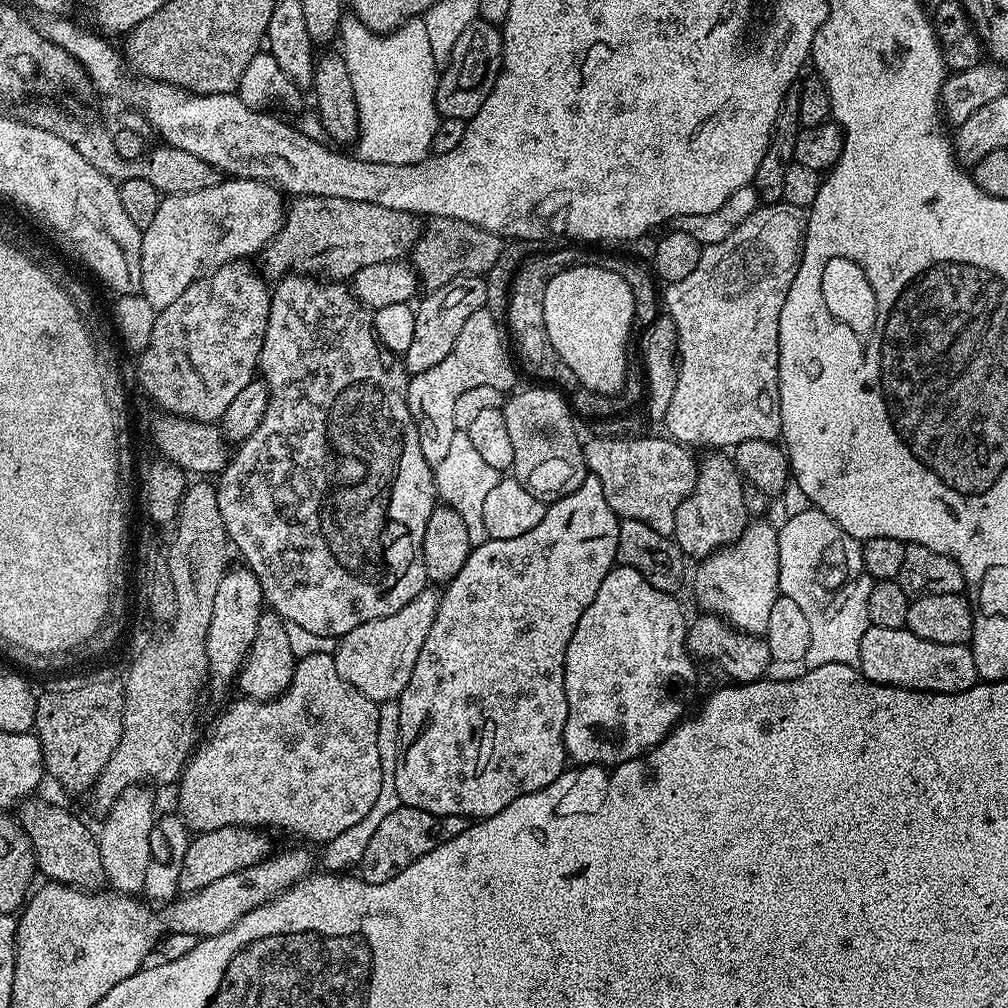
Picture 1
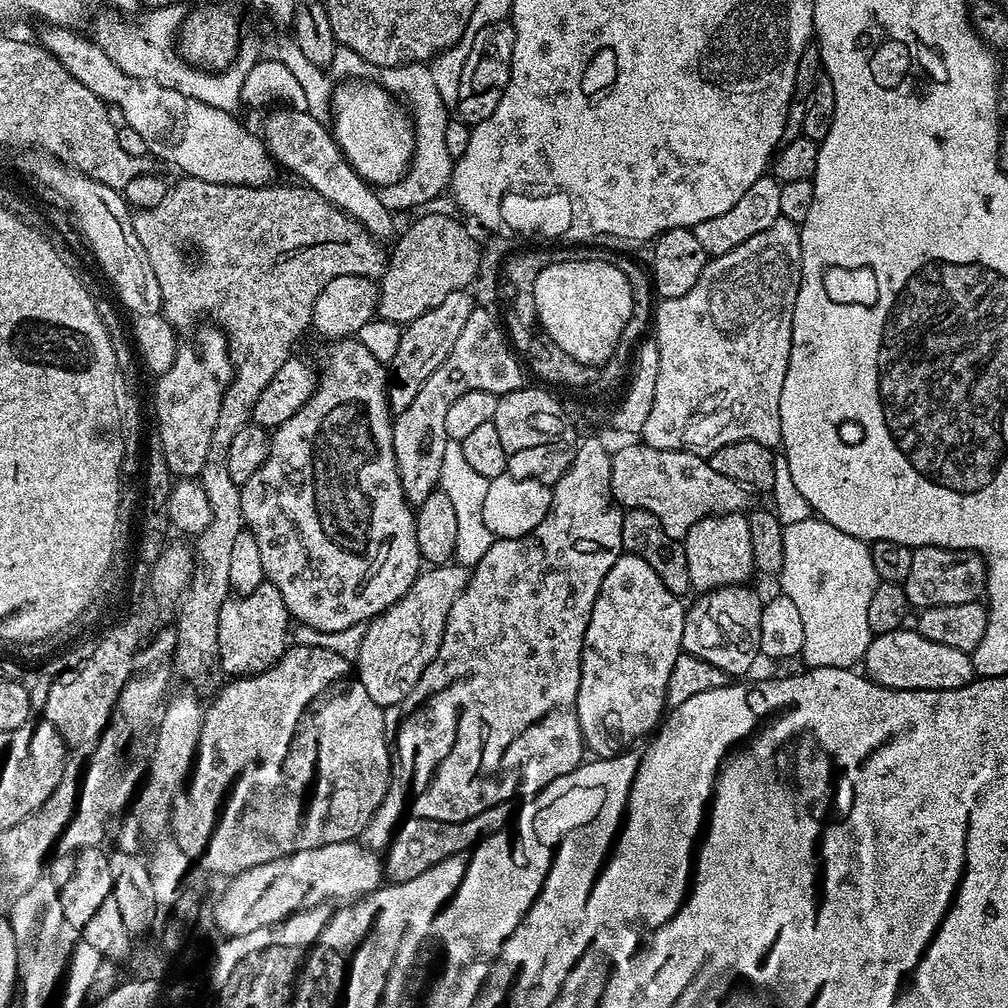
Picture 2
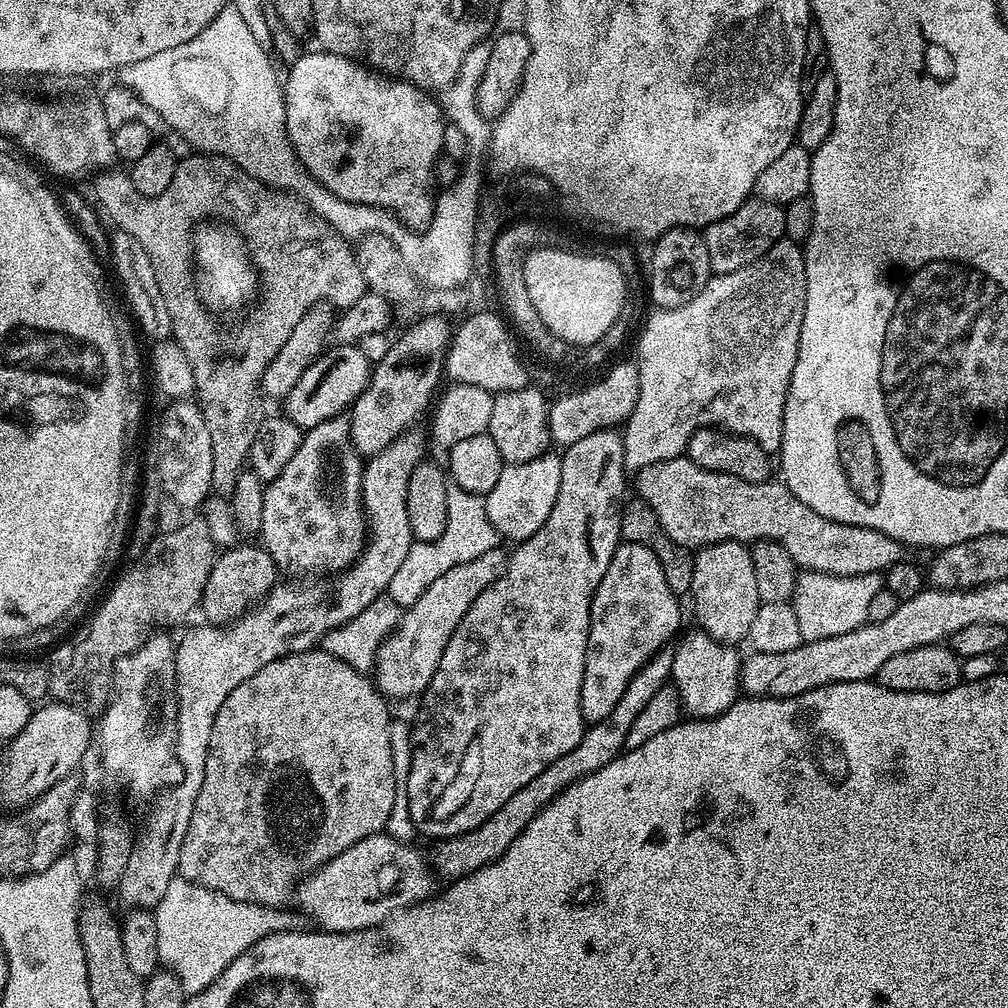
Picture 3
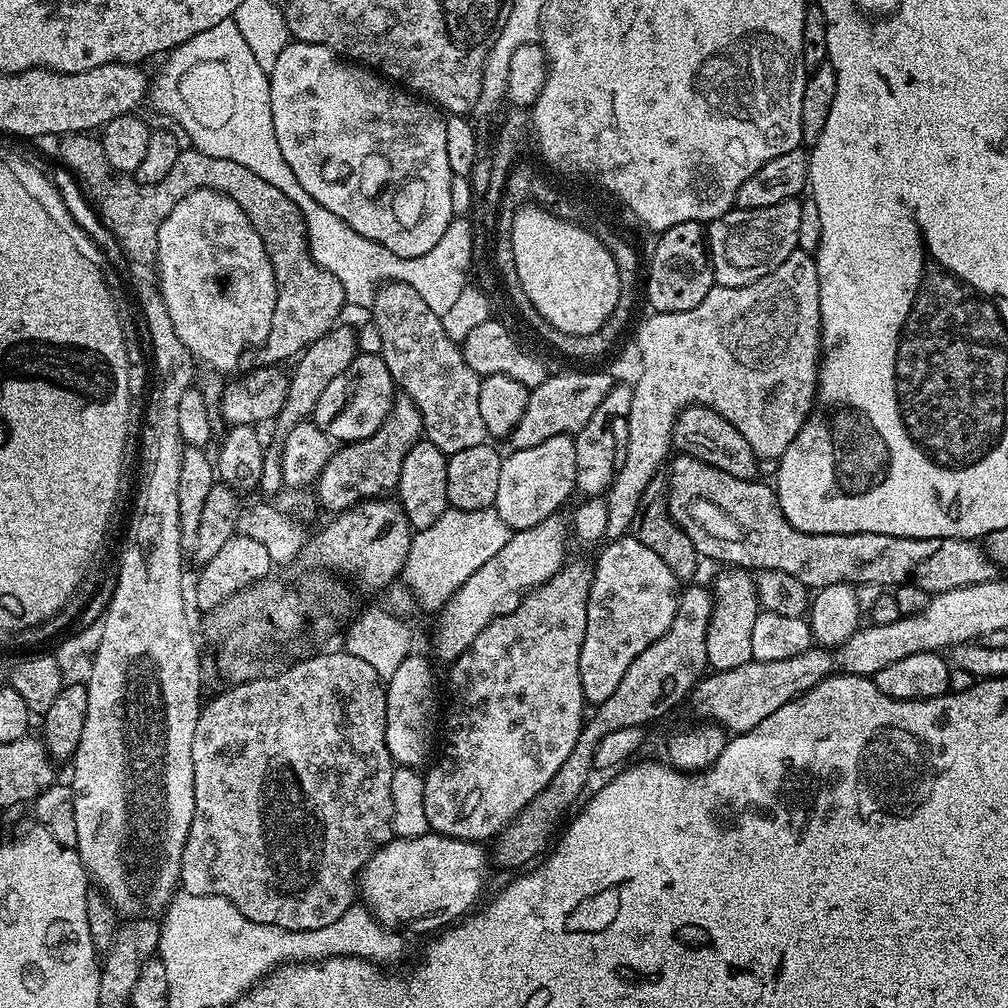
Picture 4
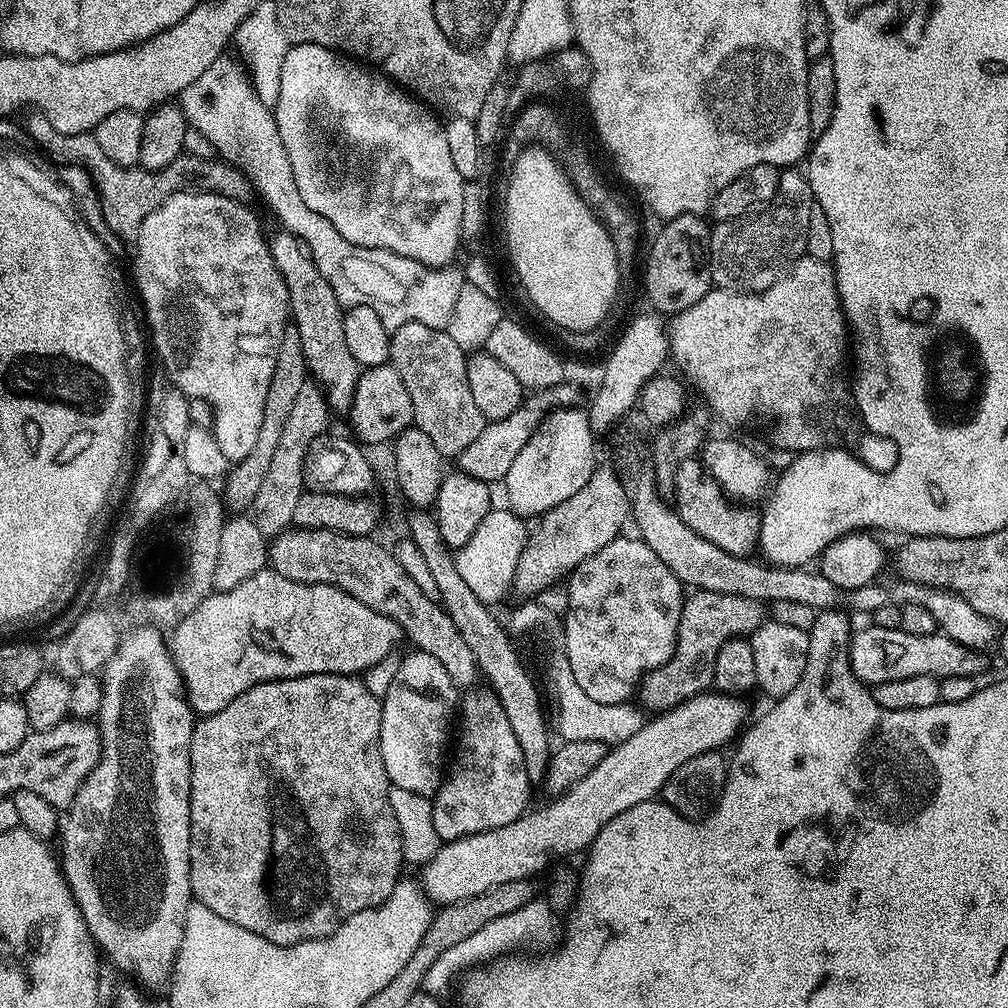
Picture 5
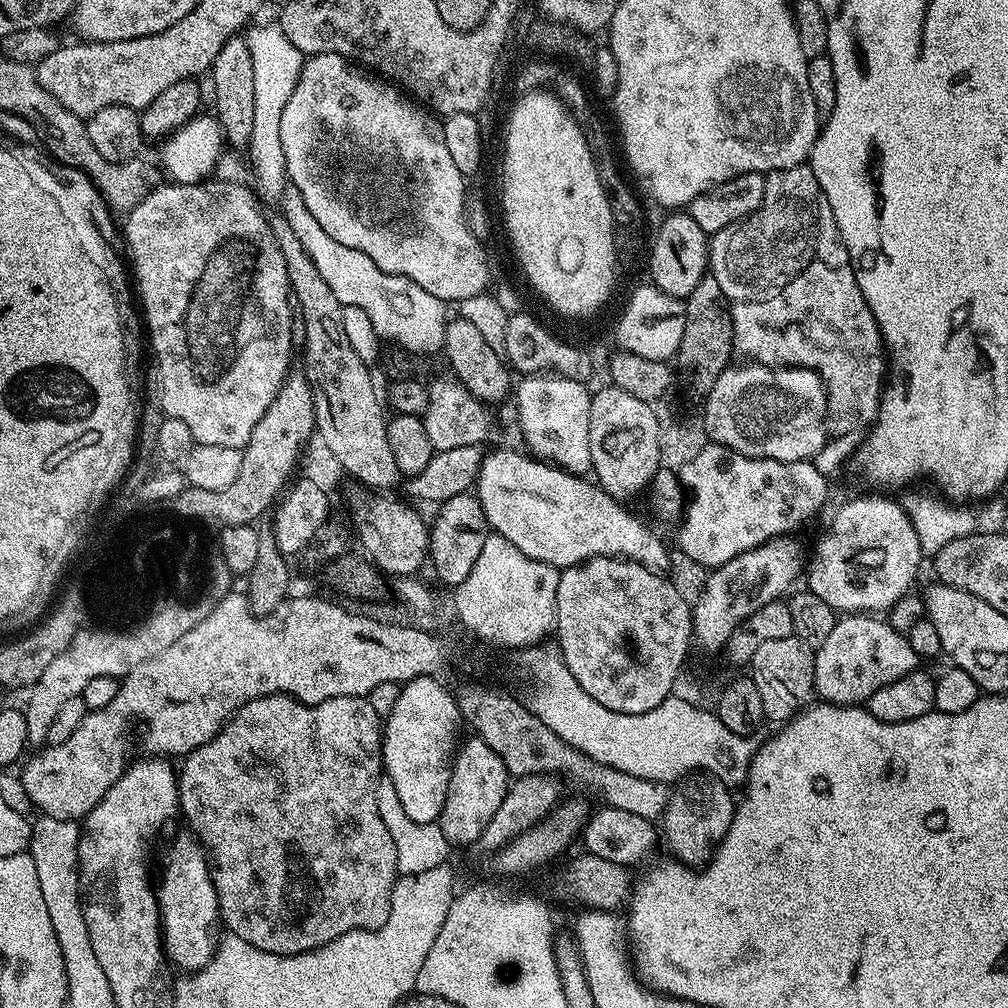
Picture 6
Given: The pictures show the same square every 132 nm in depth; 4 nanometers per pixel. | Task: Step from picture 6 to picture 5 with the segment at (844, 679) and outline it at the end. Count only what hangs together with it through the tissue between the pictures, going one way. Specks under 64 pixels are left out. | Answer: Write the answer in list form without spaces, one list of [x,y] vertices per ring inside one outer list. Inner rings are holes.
[[[867,627],[861,632],[859,629],[851,637],[848,645],[848,661],[854,675],[869,686],[892,682],[897,678],[914,678],[914,674],[934,676],[939,681],[963,675],[980,678],[988,668],[987,655],[983,651],[967,648],[961,642],[956,642],[954,638],[943,634],[919,636],[906,634],[900,627]]]

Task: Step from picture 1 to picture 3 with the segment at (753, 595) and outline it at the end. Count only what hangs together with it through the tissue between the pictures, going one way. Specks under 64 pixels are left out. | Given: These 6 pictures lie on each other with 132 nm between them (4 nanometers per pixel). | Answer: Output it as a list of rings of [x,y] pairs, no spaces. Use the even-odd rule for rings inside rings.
[[[702,630],[696,632],[685,631],[679,637],[680,645],[672,652],[672,675],[671,683],[675,684],[680,695],[680,706],[683,715],[688,718],[698,720],[710,720],[712,717],[722,714],[738,699],[740,687],[740,666],[742,663],[741,653],[736,653],[737,649],[730,644],[723,644],[707,636]]]

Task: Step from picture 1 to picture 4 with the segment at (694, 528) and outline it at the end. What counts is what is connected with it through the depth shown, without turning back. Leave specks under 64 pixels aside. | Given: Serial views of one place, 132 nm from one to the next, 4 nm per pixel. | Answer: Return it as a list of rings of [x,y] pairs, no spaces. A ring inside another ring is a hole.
[[[725,567],[724,572],[716,576],[716,585],[711,585],[712,613],[710,614],[710,626],[706,630],[706,658],[712,672],[722,670],[734,670],[734,666],[742,666],[753,660],[750,650],[750,633],[754,631],[754,618],[761,611],[760,599],[756,597],[756,582],[753,573],[747,568]]]

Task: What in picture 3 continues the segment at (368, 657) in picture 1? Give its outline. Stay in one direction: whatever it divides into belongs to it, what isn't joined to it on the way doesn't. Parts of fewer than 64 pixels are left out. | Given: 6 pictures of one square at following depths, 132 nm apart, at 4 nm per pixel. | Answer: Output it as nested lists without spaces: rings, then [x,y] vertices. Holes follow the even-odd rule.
[[[491,548],[486,554],[478,554],[478,558],[470,558],[470,562],[462,562],[462,566],[446,570],[446,574],[426,586],[418,602],[403,609],[399,626],[384,639],[376,655],[374,683],[385,697],[393,701],[408,700],[427,690],[434,670],[438,670],[438,662],[442,662],[442,650],[446,650],[446,642],[450,642],[458,622],[462,622],[474,598],[504,573],[508,556],[502,548]]]

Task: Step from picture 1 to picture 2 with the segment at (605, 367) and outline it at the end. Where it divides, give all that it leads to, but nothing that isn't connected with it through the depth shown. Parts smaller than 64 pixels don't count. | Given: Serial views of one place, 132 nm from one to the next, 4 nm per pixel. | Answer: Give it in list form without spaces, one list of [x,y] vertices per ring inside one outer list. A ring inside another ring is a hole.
[[[570,260],[546,266],[534,282],[534,303],[543,333],[580,363],[603,366],[630,319],[632,296],[626,274],[605,260]]]

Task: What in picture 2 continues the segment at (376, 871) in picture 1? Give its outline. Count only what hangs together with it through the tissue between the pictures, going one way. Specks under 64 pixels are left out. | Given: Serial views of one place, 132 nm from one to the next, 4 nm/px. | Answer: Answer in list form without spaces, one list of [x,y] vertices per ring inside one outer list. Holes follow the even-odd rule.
[[[511,803],[490,806],[490,810],[482,810],[482,814],[474,814],[474,818],[466,818],[466,822],[434,822],[434,818],[409,815],[400,821],[399,828],[396,829],[392,841],[383,853],[385,877],[393,884],[410,882],[410,878],[418,878],[418,874],[430,870],[430,866],[438,866],[438,862],[454,854],[468,852],[490,834],[507,828],[513,815],[514,808]]]

